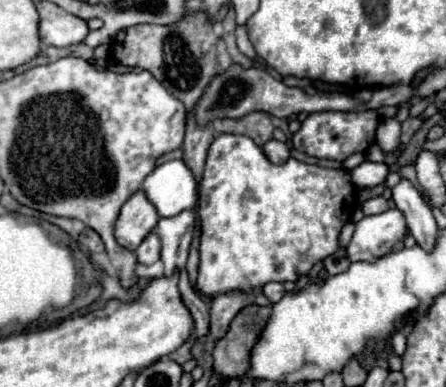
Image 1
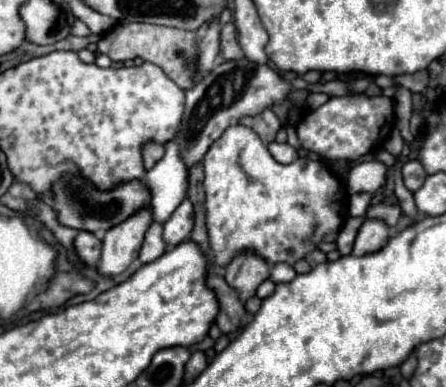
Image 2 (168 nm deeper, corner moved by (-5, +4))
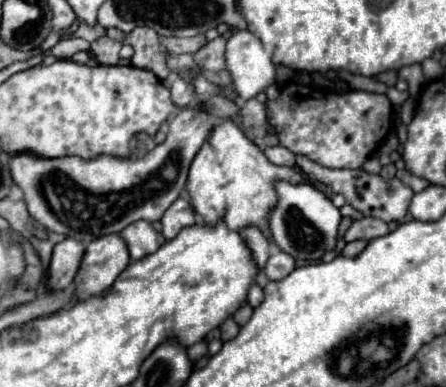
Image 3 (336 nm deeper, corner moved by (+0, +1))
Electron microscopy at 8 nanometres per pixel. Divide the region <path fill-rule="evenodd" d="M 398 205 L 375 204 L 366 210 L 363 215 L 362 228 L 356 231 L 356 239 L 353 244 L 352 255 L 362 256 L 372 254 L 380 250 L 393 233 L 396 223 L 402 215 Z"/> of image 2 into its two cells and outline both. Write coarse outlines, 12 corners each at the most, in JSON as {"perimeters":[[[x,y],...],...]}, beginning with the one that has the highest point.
{"perimeters":[[[370,205],[362,220],[382,220],[394,229],[403,214],[398,205]],[[362,220],[352,255],[380,250],[393,233],[386,222]]]}

